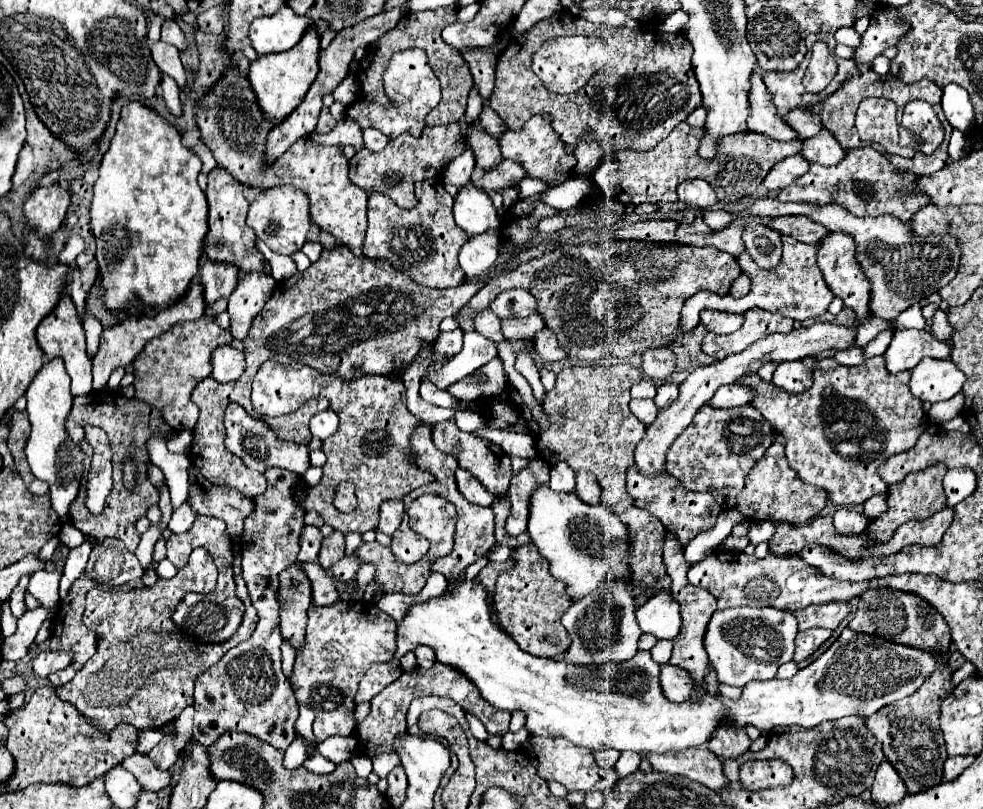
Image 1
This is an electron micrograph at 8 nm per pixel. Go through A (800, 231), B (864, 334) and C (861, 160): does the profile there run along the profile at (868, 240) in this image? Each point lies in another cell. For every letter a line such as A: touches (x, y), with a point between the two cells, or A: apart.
A: touches (801, 215)
B: touches (881, 317)
C: touches (845, 209)

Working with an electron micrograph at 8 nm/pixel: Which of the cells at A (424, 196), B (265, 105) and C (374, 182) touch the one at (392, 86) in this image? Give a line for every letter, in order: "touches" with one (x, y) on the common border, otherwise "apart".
A: apart
B: apart
C: touches (409, 134)

